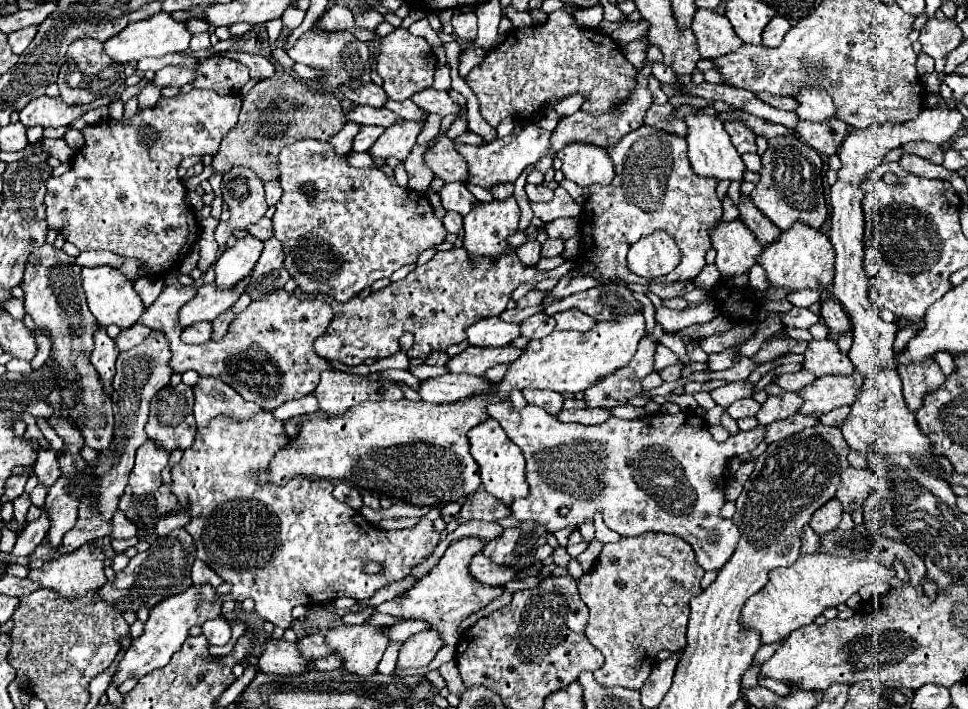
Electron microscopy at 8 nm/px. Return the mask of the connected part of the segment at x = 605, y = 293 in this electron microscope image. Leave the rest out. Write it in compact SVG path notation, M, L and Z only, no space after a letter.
M601 285L595 289L587 289L583 293L569 295L547 307L545 313L557 313L563 309L579 309L581 313L593 317L595 321L609 321L617 315L629 315L643 305L633 297L627 287L621 285Z

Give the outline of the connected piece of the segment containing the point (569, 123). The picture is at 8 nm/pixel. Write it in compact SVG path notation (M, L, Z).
M645 59L643 67L637 71L637 89L633 89L633 95L629 97L629 101L625 101L625 105L621 105L621 109L617 109L617 113L591 115L591 113L585 113L585 111L577 111L569 117L563 117L557 125L557 129L551 135L551 151L557 153L561 147L565 147L573 141L583 141L583 143L593 143L593 145L599 145L599 147L609 147L615 141L619 141L623 135L627 135L627 133L635 131L637 127L641 127L645 111L653 103L653 95L649 91L649 83L647 83L649 75L651 75L651 63Z

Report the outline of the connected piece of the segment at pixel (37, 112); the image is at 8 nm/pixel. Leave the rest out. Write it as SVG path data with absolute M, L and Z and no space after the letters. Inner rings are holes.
M115 92L111 95L92 101L85 105L67 105L61 99L53 99L53 97L37 97L31 99L21 111L19 111L19 119L25 127L31 125L41 125L41 127L67 127L73 119L79 119L81 113L89 111L100 106L107 106L115 96Z

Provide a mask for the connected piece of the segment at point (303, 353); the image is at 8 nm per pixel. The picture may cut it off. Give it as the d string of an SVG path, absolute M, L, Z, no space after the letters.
M167 285L161 291L161 295L157 297L157 301L151 307L147 307L145 313L141 315L143 325L147 325L151 329L159 329L167 335L167 339L171 343L171 351L173 351L171 367L175 373L185 373L187 369L193 369L201 377L217 377L217 379L225 381L227 385L231 385L237 393L241 393L241 397L245 401L253 401L253 403L261 405L261 409L273 411L279 405L283 405L285 401L299 399L299 397L313 393L315 387L319 385L321 371L331 369L331 365L323 357L319 357L313 349L315 339L319 335L323 335L327 331L329 323L333 321L333 309L327 301L323 301L323 299L301 301L295 297L295 293L287 293L285 289L275 289L263 299L253 299L251 305L235 317L235 321L229 325L227 335L221 337L219 341L207 341L205 345L185 345L179 339L177 313L181 311L181 305L185 305L185 301L193 299L193 293L197 293L197 289L193 285L185 285L185 287Z

